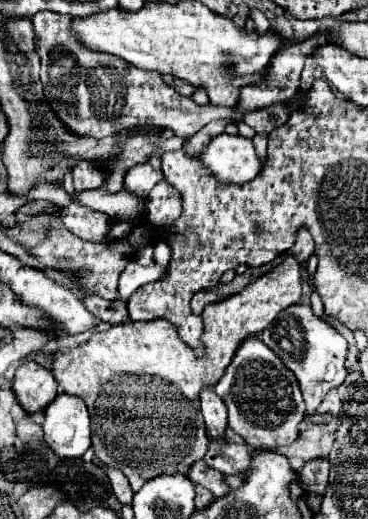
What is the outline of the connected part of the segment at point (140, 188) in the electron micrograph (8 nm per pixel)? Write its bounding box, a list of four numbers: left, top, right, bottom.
[125,163,163,197]

